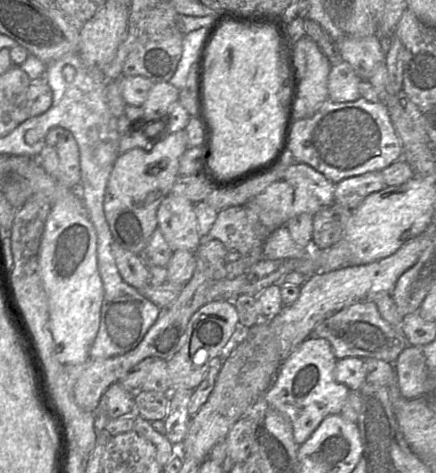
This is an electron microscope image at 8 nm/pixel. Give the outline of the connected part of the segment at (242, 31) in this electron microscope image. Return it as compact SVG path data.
M224 23L212 39L204 61L200 112L208 133L208 148L202 177L211 183L229 183L266 165L280 145L289 93L288 70L279 54L276 30L272 26Z

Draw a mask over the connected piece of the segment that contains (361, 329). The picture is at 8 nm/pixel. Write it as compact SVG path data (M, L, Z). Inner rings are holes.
M362 301L343 308L317 324L308 337L326 339L337 360L348 357L376 358L393 364L409 345L402 329L397 332L387 323L374 301Z

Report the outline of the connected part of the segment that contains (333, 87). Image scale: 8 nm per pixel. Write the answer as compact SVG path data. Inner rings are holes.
M344 60L331 66L328 75L328 99L334 102L352 102L360 98L361 78Z

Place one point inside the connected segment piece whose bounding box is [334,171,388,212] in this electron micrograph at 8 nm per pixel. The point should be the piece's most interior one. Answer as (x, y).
(350, 192)

